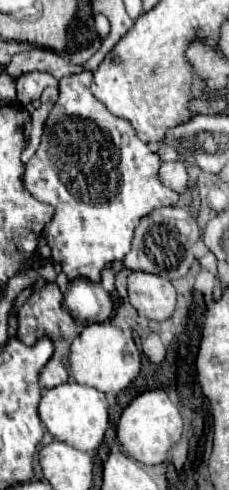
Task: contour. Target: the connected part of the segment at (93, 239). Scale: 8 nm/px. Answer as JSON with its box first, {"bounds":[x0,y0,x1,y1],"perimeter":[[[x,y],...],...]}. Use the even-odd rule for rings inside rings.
{"bounds":[25,71,179,283],"perimeter":[[[83,71],[59,81],[59,99],[45,121],[41,145],[25,165],[25,187],[35,199],[55,207],[55,215],[45,229],[53,263],[61,265],[69,281],[87,277],[97,283],[101,281],[101,271],[105,267],[111,267],[115,261],[123,261],[129,253],[129,243],[141,217],[151,213],[155,207],[175,205],[179,195],[173,189],[163,187],[157,177],[161,159],[137,137],[131,123],[109,113],[107,107],[93,97],[89,89],[91,79],[93,73]]]}

